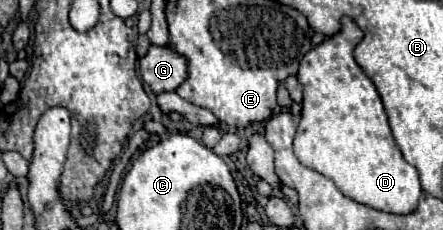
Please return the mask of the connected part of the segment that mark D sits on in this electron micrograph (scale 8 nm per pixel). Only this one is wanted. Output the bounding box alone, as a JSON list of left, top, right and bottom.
[293,18,421,214]

